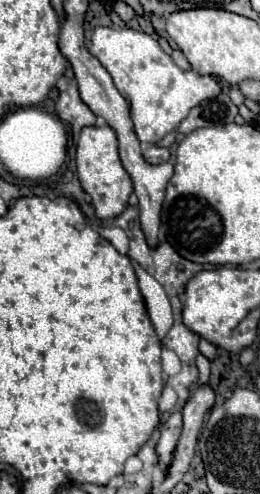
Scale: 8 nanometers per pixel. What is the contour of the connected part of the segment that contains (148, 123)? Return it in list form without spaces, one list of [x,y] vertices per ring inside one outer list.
[[[96,27],[90,53],[106,67],[116,89],[128,99],[134,131],[142,143],[158,143],[166,133],[180,125],[190,109],[222,93],[214,79],[198,75],[196,71],[182,71],[172,57],[160,49],[152,35],[131,28]]]

